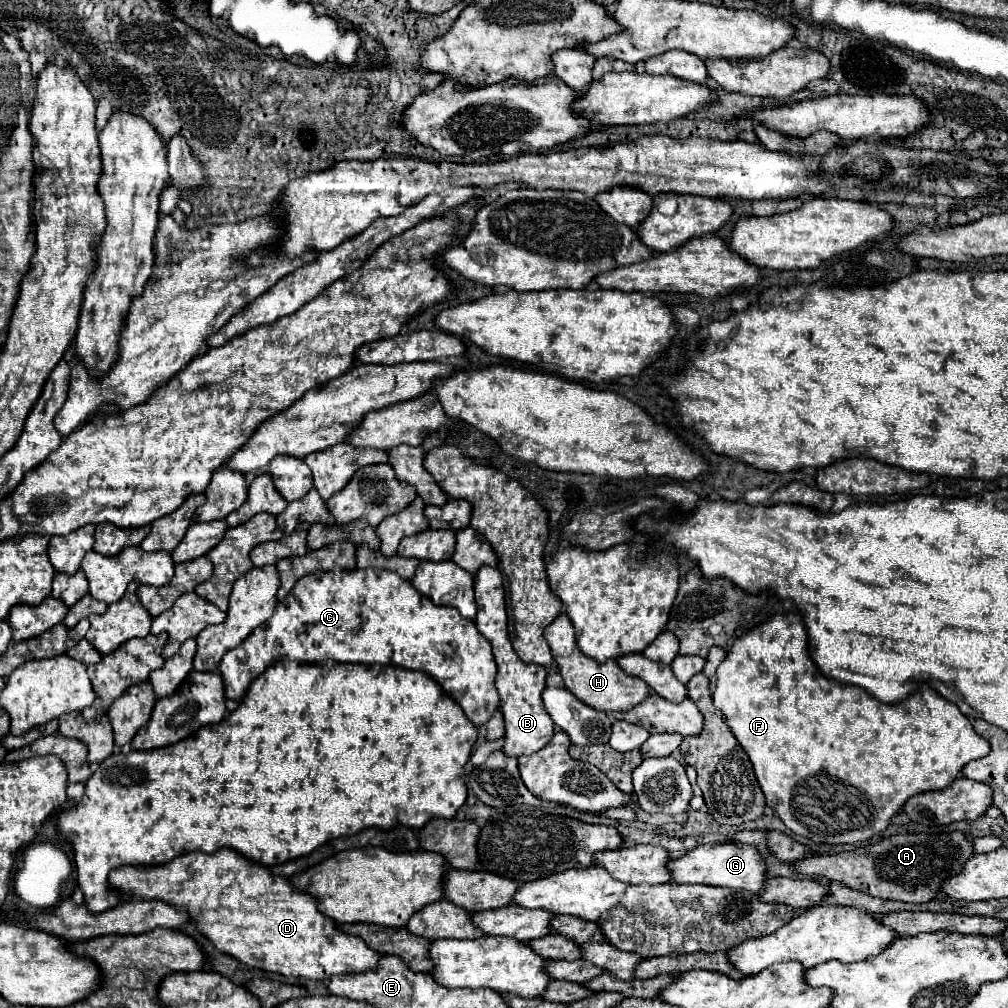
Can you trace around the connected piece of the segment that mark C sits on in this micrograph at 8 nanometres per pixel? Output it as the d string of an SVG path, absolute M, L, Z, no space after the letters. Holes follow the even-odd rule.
M328 570L314 572L306 578L300 578L290 590L290 594L278 602L270 620L266 620L250 638L240 646L230 650L220 662L220 674L224 678L226 698L242 700L250 682L262 674L274 660L288 658L298 662L364 662L364 664L396 664L402 668L414 668L430 674L464 710L464 714L478 726L486 724L494 710L500 704L498 690L494 686L496 662L492 656L490 642L476 630L474 620L462 618L452 606L436 606L414 590L412 582L398 578L398 574L388 570ZM352 628L358 628L358 634L352 634Z

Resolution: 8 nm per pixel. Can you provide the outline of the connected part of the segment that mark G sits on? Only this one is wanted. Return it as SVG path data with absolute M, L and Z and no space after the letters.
M704 844L686 852L682 858L670 860L666 868L672 874L672 882L676 884L710 884L732 890L750 890L756 894L764 888L766 874L762 856L754 846L748 844Z

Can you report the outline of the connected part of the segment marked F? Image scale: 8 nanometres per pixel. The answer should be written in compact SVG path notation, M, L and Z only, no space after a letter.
M774 614L770 616L766 622L758 624L756 628L744 632L740 638L736 638L736 642L732 644L730 652L726 654L726 658L720 662L718 666L718 684L714 690L714 706L718 710L724 712L724 718L730 726L730 730L734 732L734 736L738 738L740 746L746 750L754 772L756 772L756 780L766 796L766 804L770 808L774 808L774 812L778 814L778 818L798 836L804 836L812 842L824 842L824 844L854 844L854 842L864 842L880 832L884 832L890 824L890 818L900 812L900 808L904 806L906 798L926 792L926 790L942 790L948 788L956 776L960 774L960 770L964 768L964 764L968 764L970 760L978 760L982 756L986 756L990 752L990 744L976 734L976 730L972 728L970 720L958 710L956 704L944 700L936 690L932 690L926 682L918 684L918 688L904 700L898 704L884 704L880 700L876 700L874 696L870 696L866 690L862 690L860 686L854 684L842 684L836 680L826 678L818 666L812 662L810 654L808 654L808 642L806 642L806 628L804 628L804 620L802 618L790 618L786 614Z

